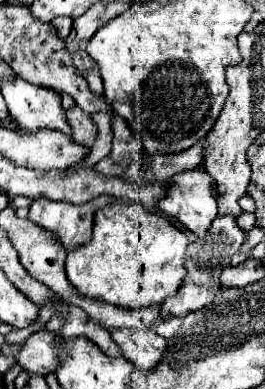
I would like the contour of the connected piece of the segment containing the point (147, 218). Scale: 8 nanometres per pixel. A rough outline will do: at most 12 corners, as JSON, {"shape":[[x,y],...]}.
{"shape":[[139,203],[95,213],[67,253],[85,297],[145,309],[175,295],[189,239]]}

